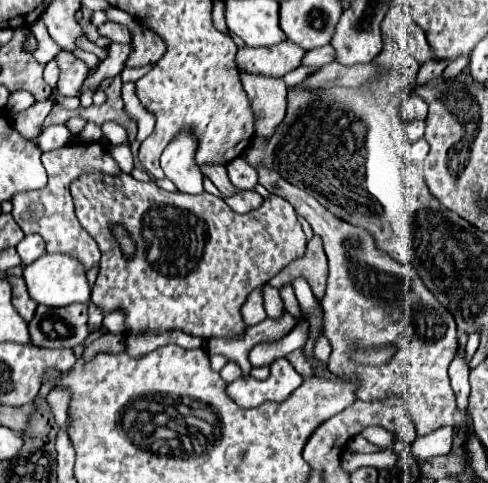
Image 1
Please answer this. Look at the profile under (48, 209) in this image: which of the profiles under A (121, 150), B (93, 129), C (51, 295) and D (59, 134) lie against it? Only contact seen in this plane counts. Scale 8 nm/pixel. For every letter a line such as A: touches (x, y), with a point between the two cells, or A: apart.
A: touches (114, 159)
B: touches (89, 142)
C: touches (71, 257)
D: touches (57, 147)

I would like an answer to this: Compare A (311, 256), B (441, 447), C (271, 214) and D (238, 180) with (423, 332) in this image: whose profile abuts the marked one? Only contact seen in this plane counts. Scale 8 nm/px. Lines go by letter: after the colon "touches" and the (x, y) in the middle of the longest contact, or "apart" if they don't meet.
A: touches (327, 264)
B: touches (434, 429)
C: touches (287, 201)
D: touches (256, 177)

